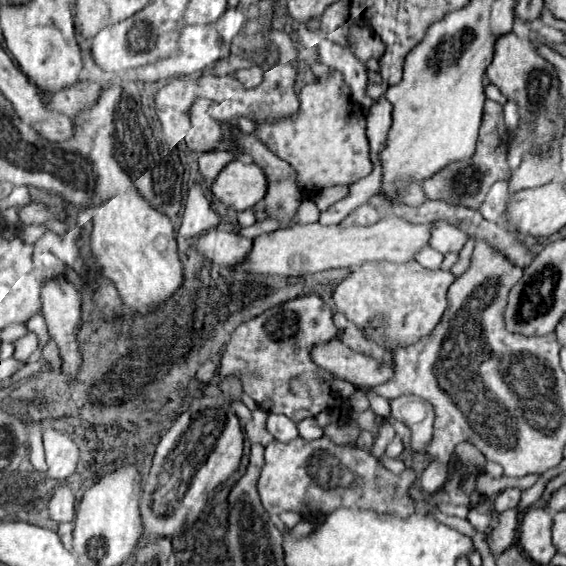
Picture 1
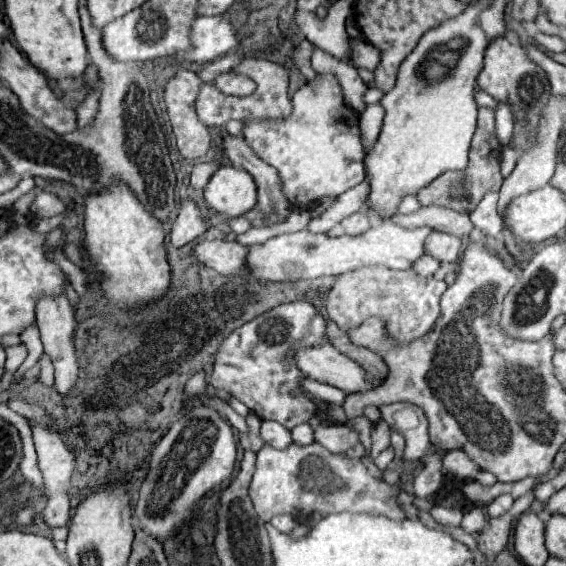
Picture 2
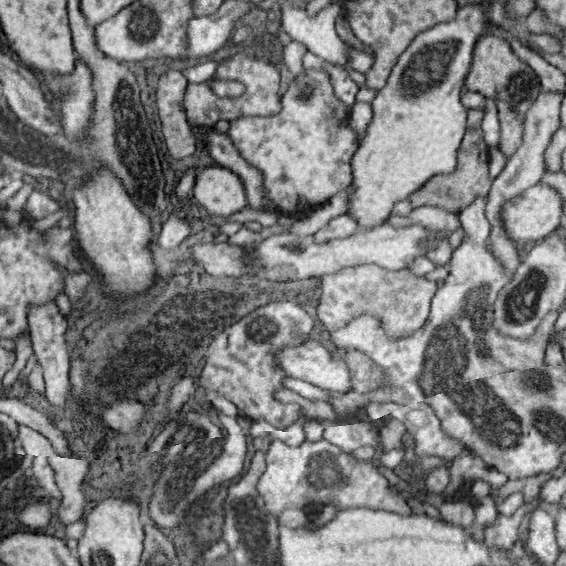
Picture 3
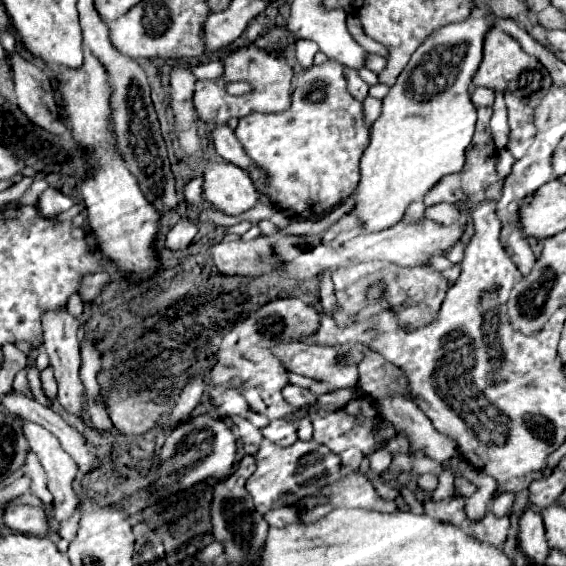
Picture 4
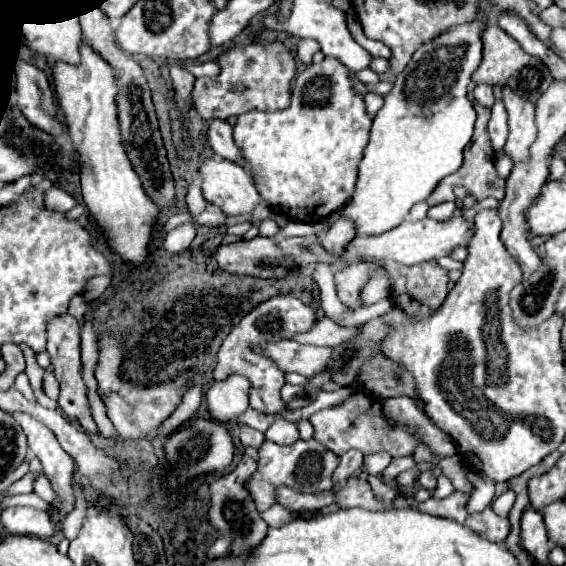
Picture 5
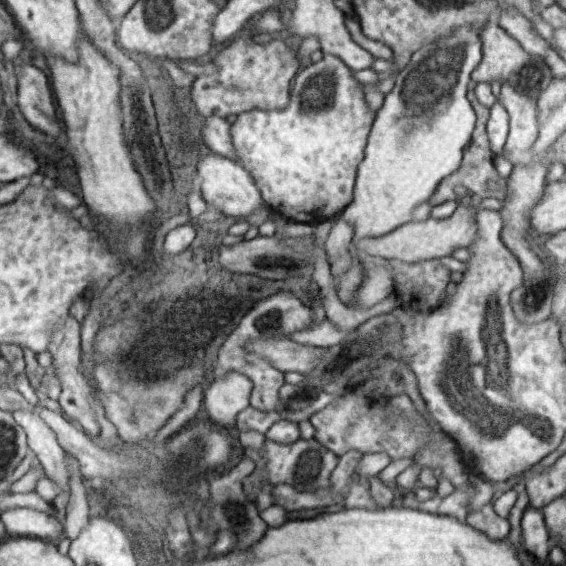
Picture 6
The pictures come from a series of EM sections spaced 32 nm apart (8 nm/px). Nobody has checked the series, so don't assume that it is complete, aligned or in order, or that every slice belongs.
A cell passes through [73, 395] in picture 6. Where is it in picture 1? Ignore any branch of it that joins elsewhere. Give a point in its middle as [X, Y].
[60, 304]

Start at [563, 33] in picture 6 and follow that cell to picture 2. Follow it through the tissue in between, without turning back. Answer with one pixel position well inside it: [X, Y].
[547, 43]

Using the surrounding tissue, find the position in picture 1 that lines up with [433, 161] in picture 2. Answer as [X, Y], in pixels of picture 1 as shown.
[441, 154]

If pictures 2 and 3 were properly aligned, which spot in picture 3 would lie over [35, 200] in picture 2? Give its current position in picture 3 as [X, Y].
[25, 201]

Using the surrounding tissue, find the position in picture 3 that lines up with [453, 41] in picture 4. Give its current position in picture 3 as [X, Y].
[443, 42]

